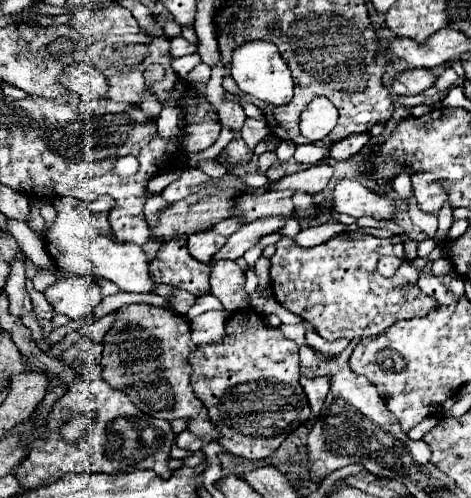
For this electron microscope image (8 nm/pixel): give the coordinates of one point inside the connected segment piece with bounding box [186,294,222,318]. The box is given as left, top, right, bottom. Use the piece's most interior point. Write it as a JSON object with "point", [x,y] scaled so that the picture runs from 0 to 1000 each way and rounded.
{"point":[433,608]}

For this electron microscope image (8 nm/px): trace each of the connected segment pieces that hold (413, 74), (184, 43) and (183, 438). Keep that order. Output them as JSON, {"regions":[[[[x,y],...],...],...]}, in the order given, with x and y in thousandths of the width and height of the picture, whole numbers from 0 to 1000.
{"regions":[[[[866,137],[858,145],[845,145],[845,153],[828,165],[832,185],[841,189],[892,189],[904,177],[921,173],[926,157],[904,137]]],[[[386,72],[378,76],[361,76],[361,100],[357,100],[357,112],[361,116],[378,116],[378,112],[395,112],[395,108],[412,108],[416,104],[416,92],[403,88],[399,80],[391,80]]],[[[391,863],[391,867],[382,867],[382,871],[374,876],[374,892],[378,892],[378,900],[391,900],[391,904],[403,904],[403,908],[416,908],[416,904],[425,904],[437,888],[433,888],[433,884],[420,884],[420,880],[408,876],[399,863]]]]}

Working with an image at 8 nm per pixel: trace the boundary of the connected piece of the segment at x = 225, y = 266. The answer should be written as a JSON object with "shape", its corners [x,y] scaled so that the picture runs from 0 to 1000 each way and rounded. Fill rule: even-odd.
{"shape":[[[463,522],[459,534],[450,534],[446,574],[446,586],[476,610],[480,627],[505,622],[527,594],[518,586],[518,546],[493,522]]]}

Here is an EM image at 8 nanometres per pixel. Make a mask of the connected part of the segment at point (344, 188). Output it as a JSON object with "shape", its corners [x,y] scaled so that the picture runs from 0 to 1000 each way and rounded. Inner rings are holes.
{"shape":[[[722,361],[705,386],[701,418],[718,430],[743,430],[756,438],[832,438],[837,398],[807,394],[756,361]]]}

